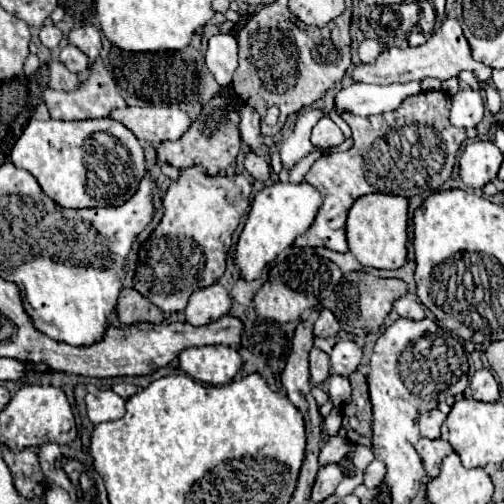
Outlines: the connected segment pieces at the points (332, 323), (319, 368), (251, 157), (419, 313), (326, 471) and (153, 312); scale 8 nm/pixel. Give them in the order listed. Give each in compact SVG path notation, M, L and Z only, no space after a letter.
M323 308L315 320L315 336L323 336L323 338L331 338L339 332L339 322L333 316L333 312L329 308Z
M311 348L309 354L309 368L311 368L311 382L321 384L329 376L329 354L325 354L319 348Z
M249 150L249 152L245 154L243 166L245 166L245 170L247 170L255 180L259 180L259 182L269 180L269 174L271 174L269 164L267 164L261 156L257 156L255 152L251 152L251 150Z
M408 292L393 304L393 308L401 318L409 318L409 320L423 320L425 318L425 306L421 304L416 294Z
M325 464L319 468L315 484L313 484L313 492L311 492L311 500L319 502L325 500L327 496L331 496L337 488L337 484L343 480L343 470L339 464Z
M123 288L119 294L117 304L117 316L123 326L133 326L141 322L149 324L161 324L163 312L151 304L143 294L139 294L135 288Z

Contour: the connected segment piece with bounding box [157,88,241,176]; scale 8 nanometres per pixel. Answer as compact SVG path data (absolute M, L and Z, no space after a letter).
M223 88L219 96L211 98L199 118L193 122L193 126L175 142L163 142L157 148L157 158L159 162L167 162L179 170L187 170L191 166L201 166L207 176L217 176L223 174L229 166L233 166L239 148L241 148L241 138L239 138L239 112L227 100L229 94L235 94L231 88Z

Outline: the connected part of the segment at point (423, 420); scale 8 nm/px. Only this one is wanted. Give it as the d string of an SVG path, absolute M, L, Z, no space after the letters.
M437 408L431 410L431 412L425 412L421 414L419 418L419 428L421 428L421 434L425 438L435 440L441 436L441 426L445 420L445 414L441 414Z

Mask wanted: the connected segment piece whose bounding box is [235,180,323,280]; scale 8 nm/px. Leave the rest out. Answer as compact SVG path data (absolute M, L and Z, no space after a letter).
M277 180L271 186L265 186L263 190L259 190L253 198L245 228L237 242L235 264L241 276L245 280L255 280L257 276L261 276L269 260L277 258L277 254L283 252L287 246L291 246L297 236L309 230L317 212L321 210L321 204L323 204L321 194L307 182L293 184L293 182Z

